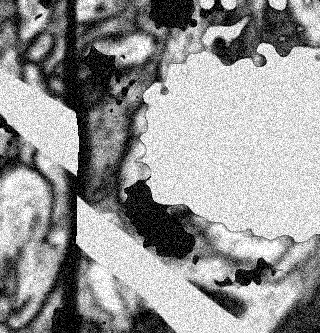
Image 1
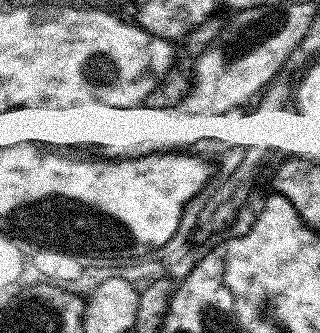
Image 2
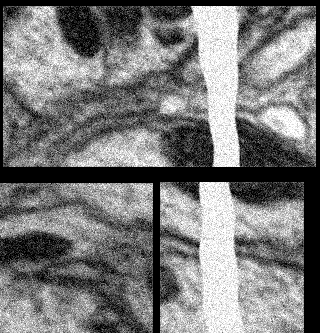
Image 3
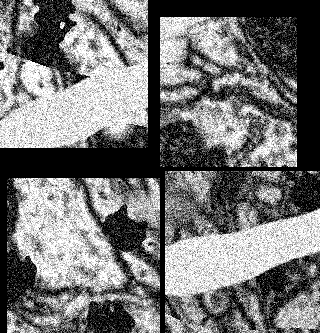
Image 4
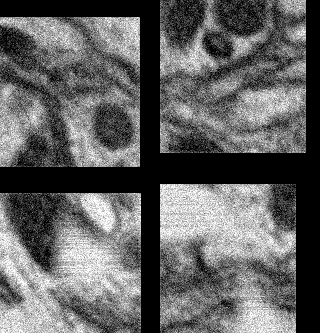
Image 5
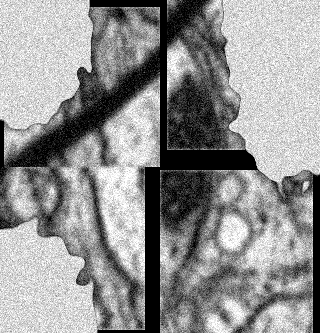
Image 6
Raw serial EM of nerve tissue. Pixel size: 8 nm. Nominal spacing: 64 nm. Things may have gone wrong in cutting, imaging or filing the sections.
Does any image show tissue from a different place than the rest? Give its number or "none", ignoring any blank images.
1

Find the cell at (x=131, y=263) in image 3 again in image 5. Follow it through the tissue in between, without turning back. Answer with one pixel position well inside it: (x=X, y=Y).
(x=81, y=75)

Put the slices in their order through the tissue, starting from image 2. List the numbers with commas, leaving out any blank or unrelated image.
2, 5, 3, 4, 6

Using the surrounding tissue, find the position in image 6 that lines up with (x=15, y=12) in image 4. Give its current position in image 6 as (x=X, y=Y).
(x=186, y=279)

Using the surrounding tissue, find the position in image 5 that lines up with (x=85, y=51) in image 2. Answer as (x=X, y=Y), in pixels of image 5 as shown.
(x=110, y=149)

